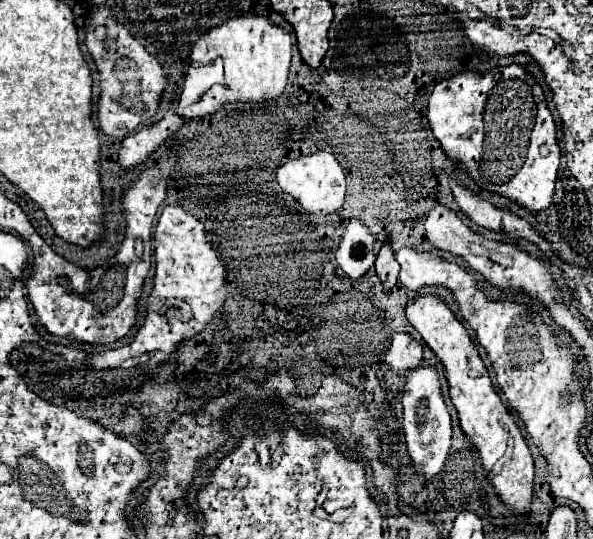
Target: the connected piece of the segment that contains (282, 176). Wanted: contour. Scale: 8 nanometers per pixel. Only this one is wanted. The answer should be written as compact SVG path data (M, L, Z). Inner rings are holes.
M319 151L295 161L287 161L285 165L281 165L277 169L277 181L279 187L289 193L307 213L321 217L321 215L329 215L335 213L343 207L343 199L345 199L345 173L341 169L341 165L337 163L335 155Z

